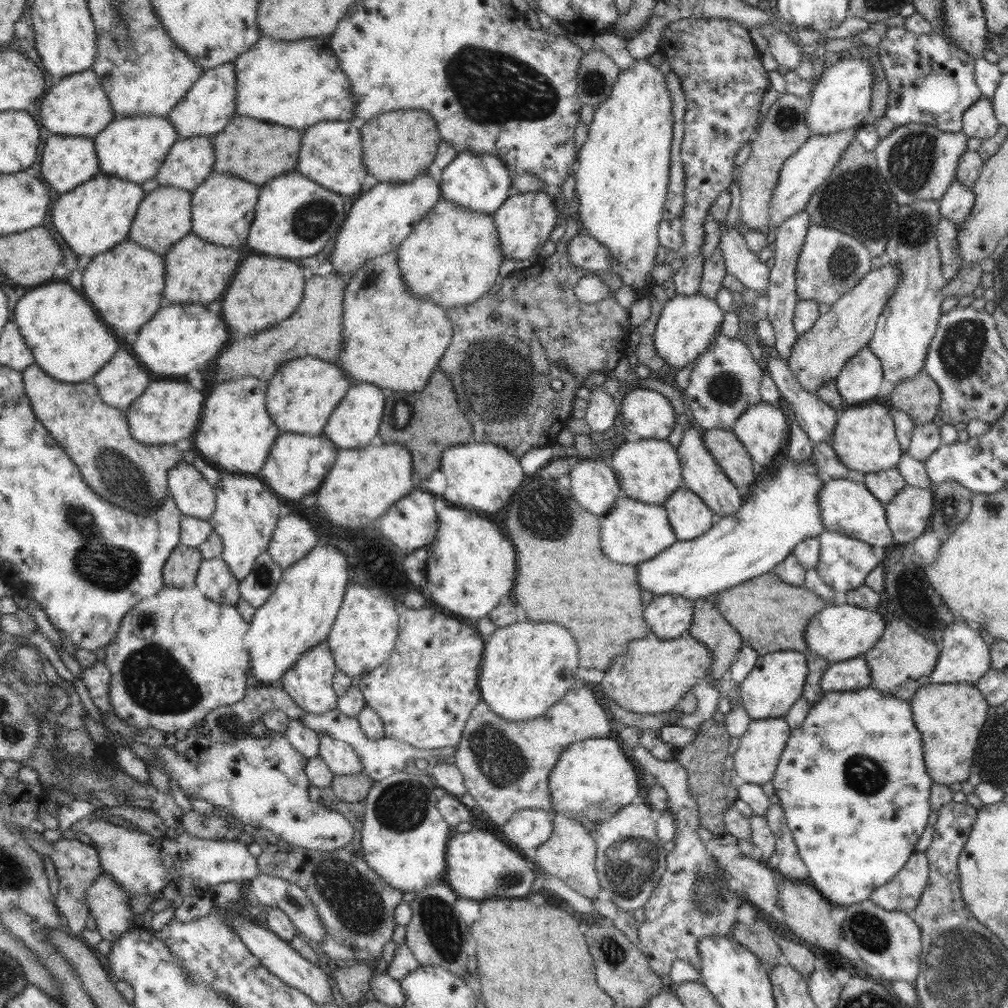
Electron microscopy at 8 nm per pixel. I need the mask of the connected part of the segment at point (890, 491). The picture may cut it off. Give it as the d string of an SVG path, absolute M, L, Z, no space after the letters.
M897 466L880 472L866 473L864 484L884 507L907 485Z

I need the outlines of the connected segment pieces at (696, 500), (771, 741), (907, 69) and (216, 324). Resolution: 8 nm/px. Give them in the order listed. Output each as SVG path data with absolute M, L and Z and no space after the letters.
M684 486L675 490L663 506L678 541L702 536L717 518L695 492Z
M782 717L764 720L751 720L748 730L740 737L741 744L733 754L734 777L739 782L763 785L770 782L775 775L779 758L786 746L792 730Z
M889 27L877 44L885 77L889 86L888 110L884 118L876 123L880 140L886 139L890 132L908 123L930 124L932 127L950 133L962 131L964 113L982 97L975 79L975 59L951 45L946 39L933 32L931 35L917 35L905 27Z
M167 304L157 310L155 315L138 330L138 338L128 348L138 362L153 378L154 374L164 379L185 378L190 370L208 368L214 363L216 354L228 344L228 328L220 316L208 309L208 304Z

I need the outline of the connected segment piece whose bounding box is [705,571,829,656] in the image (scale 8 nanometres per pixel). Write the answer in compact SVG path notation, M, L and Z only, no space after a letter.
M773 571L755 576L743 584L705 598L716 604L728 623L743 638L744 643L758 655L779 652L783 649L808 653L805 628L810 620L829 604L806 586L792 586L782 581Z

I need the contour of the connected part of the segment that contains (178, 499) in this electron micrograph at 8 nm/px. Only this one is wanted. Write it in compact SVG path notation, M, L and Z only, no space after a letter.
M182 461L168 471L168 490L180 512L208 521L215 509L215 494L205 476L192 463Z

